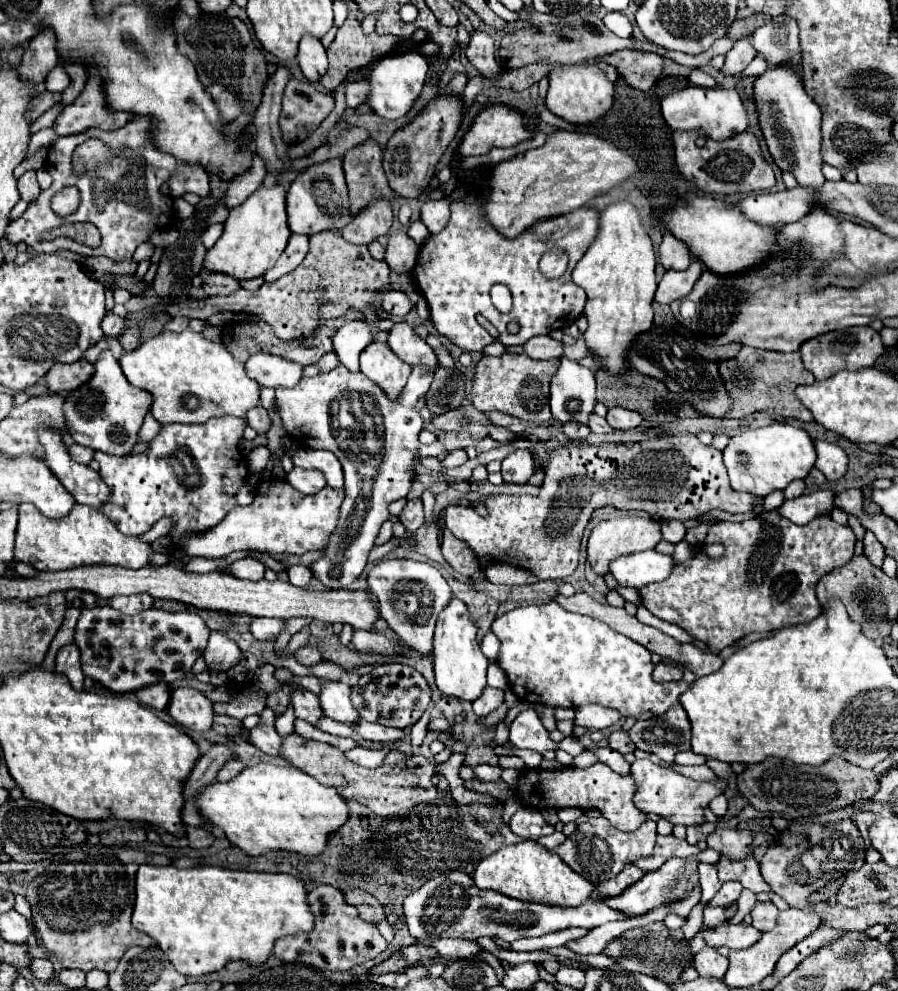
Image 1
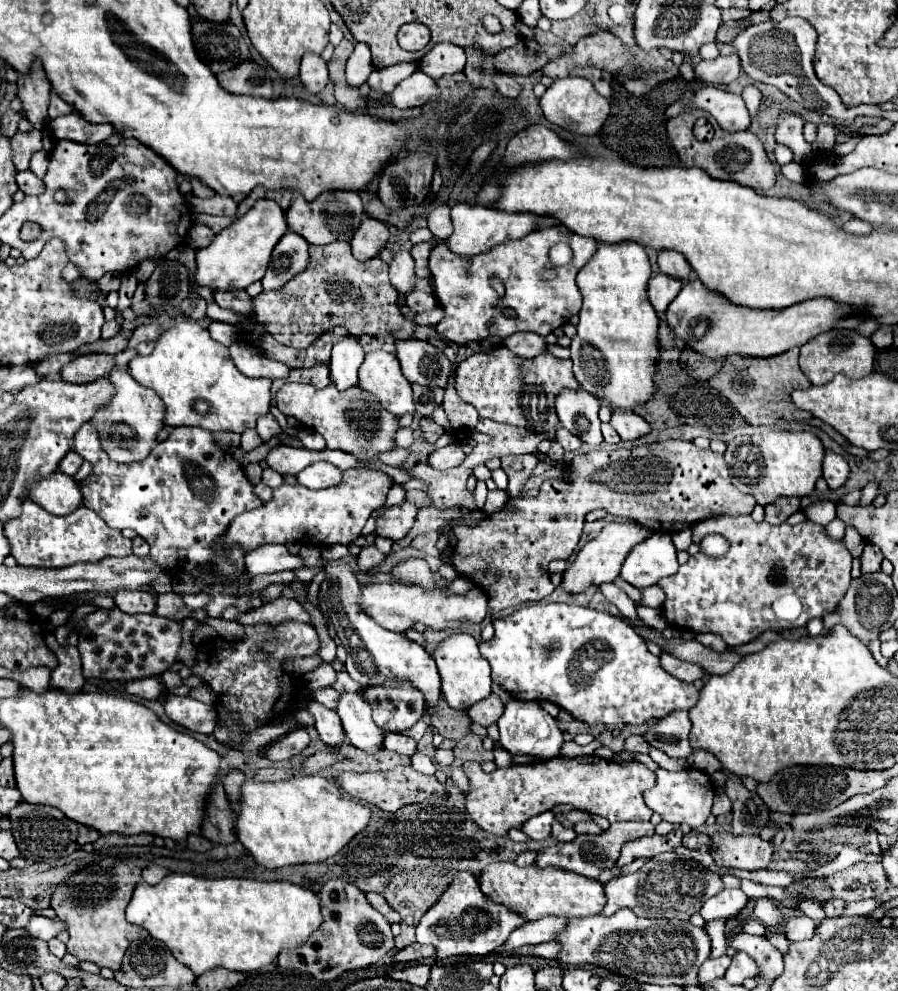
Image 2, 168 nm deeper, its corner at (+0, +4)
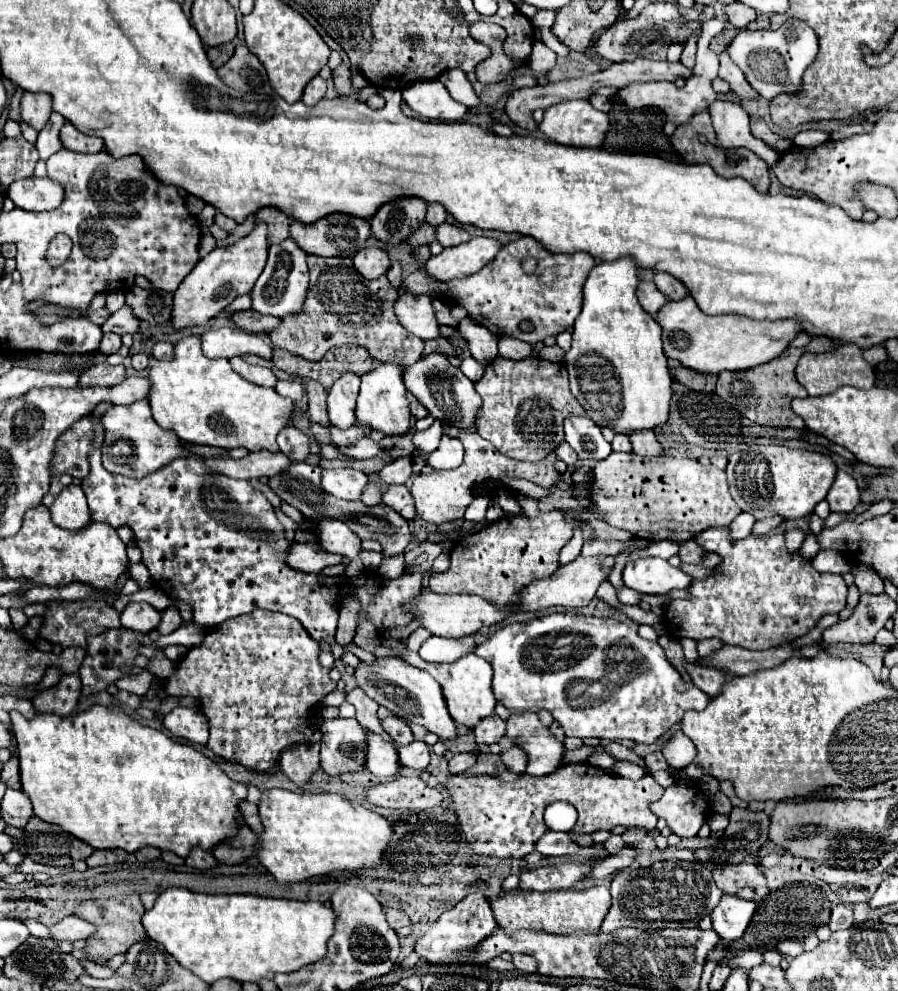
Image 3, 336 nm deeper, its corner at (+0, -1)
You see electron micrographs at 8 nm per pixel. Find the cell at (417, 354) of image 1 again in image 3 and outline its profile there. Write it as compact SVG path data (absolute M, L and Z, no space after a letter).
M430 354L420 358L416 364L404 370L404 384L420 404L428 410L430 416L440 420L444 426L454 426L460 430L476 430L476 420L480 414L480 396L474 390L472 380L468 380L460 368L454 368L446 356Z

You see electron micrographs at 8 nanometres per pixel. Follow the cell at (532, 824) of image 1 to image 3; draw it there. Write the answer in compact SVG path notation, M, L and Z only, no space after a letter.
M546 832L538 840L536 850L544 856L574 856L578 854L580 846L566 832Z

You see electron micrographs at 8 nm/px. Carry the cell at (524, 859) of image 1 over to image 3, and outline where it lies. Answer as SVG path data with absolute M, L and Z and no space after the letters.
M594 886L580 892L506 892L498 896L492 904L494 918L498 926L506 934L514 934L516 930L540 930L548 934L570 934L570 932L586 932L596 934L600 924L610 908L610 890L606 886Z

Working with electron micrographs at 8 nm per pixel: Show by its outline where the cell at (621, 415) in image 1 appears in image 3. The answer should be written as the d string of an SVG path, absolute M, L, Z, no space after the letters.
M640 430L636 434L630 434L630 442L632 442L634 454L638 454L638 456L648 456L648 458L664 456L664 450L658 444L652 430Z

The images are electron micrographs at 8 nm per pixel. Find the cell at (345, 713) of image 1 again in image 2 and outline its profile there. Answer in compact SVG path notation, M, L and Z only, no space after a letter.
M342 691L338 697L336 713L342 721L344 733L348 741L366 751L366 753L376 753L382 747L382 729L374 723L370 705L352 691Z

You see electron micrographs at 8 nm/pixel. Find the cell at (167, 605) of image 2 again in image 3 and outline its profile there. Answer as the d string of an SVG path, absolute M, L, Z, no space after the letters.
M168 606L168 608L162 612L162 622L160 622L160 626L158 626L154 632L150 632L150 638L152 638L152 640L158 640L158 636L170 634L170 632L174 632L178 626L182 626L180 612L178 612L176 606Z

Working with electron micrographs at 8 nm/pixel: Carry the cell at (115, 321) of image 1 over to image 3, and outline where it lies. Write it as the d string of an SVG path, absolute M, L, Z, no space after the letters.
M104 334L102 344L100 344L100 352L108 356L108 354L118 352L118 350L120 350L120 346L122 346L122 340L120 340L120 336L118 336L118 334Z

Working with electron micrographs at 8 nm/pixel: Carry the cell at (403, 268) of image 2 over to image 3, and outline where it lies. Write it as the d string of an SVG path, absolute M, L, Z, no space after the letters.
M402 288L398 290L398 300L396 300L396 316L400 324L420 340L434 340L440 338L438 332L438 322L434 316L432 308L432 298L426 294L408 294Z

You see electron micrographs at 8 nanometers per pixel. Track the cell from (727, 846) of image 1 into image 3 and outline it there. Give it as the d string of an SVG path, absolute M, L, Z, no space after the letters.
M748 856L742 864L732 864L722 870L714 870L714 882L720 886L724 894L734 896L740 888L758 888L766 884L766 878L762 870L754 864L754 860Z

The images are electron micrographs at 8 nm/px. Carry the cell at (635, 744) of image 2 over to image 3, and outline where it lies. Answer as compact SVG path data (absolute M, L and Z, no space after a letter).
M660 752L648 754L644 760L646 760L646 766L648 766L652 772L656 772L656 770L668 770L668 768L670 768L670 766L666 764L666 760L664 760L664 756L662 756Z

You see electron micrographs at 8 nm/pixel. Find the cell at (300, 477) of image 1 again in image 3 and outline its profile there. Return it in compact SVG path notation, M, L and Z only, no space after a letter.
M342 468L342 470L324 470L322 472L322 488L324 492L344 498L344 500L360 500L362 490L366 490L368 480L364 472Z

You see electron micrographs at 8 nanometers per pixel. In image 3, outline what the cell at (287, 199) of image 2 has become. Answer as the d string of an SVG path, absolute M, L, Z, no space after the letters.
M262 208L262 210L258 210L256 222L264 222L268 226L268 242L270 244L284 242L290 236L288 234L290 218L284 212L276 210L276 208Z

